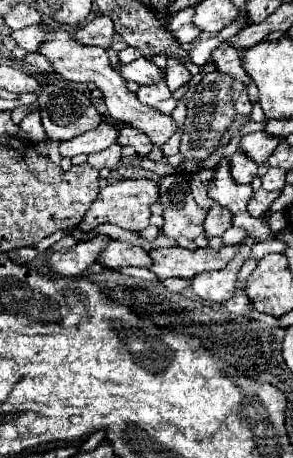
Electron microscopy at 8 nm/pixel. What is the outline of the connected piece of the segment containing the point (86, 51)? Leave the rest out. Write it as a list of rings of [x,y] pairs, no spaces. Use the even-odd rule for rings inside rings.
[[[55,27],[53,31],[47,31],[45,33],[43,43],[39,45],[39,53],[45,55],[49,59],[49,63],[51,63],[51,67],[55,69],[55,73],[63,75],[65,79],[75,81],[75,83],[93,81],[101,89],[101,93],[103,93],[103,101],[107,105],[107,111],[109,111],[111,119],[141,129],[151,139],[151,143],[155,147],[161,147],[177,131],[177,123],[173,121],[173,117],[159,113],[159,111],[155,111],[149,105],[143,105],[137,99],[135,93],[127,91],[127,81],[117,71],[113,71],[105,49],[91,47],[91,45],[83,45],[83,43],[75,41],[75,35],[71,31],[63,29],[63,27]]]

